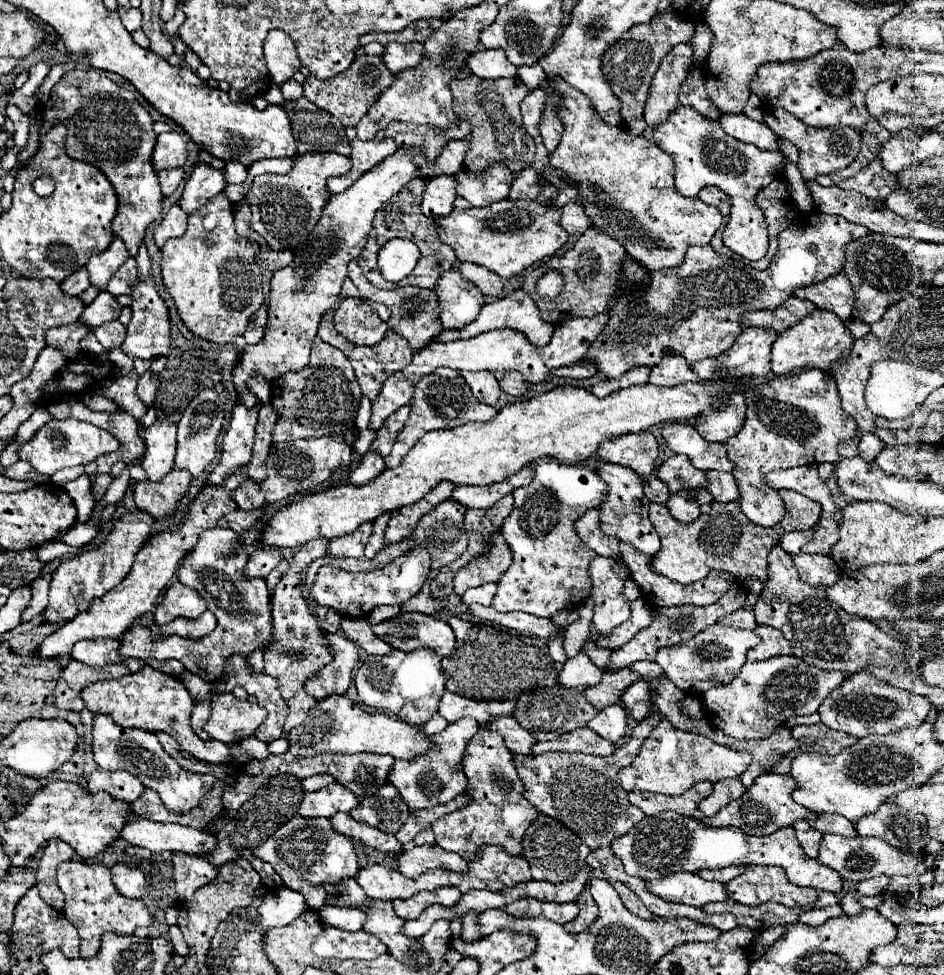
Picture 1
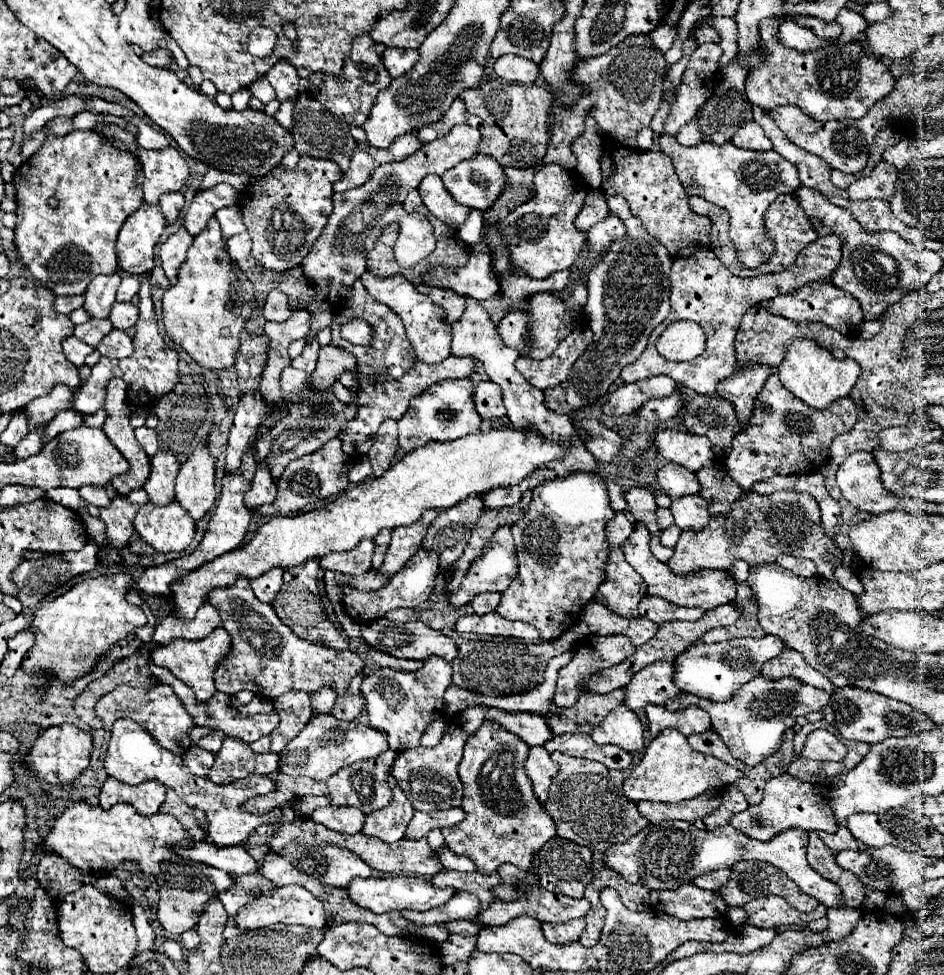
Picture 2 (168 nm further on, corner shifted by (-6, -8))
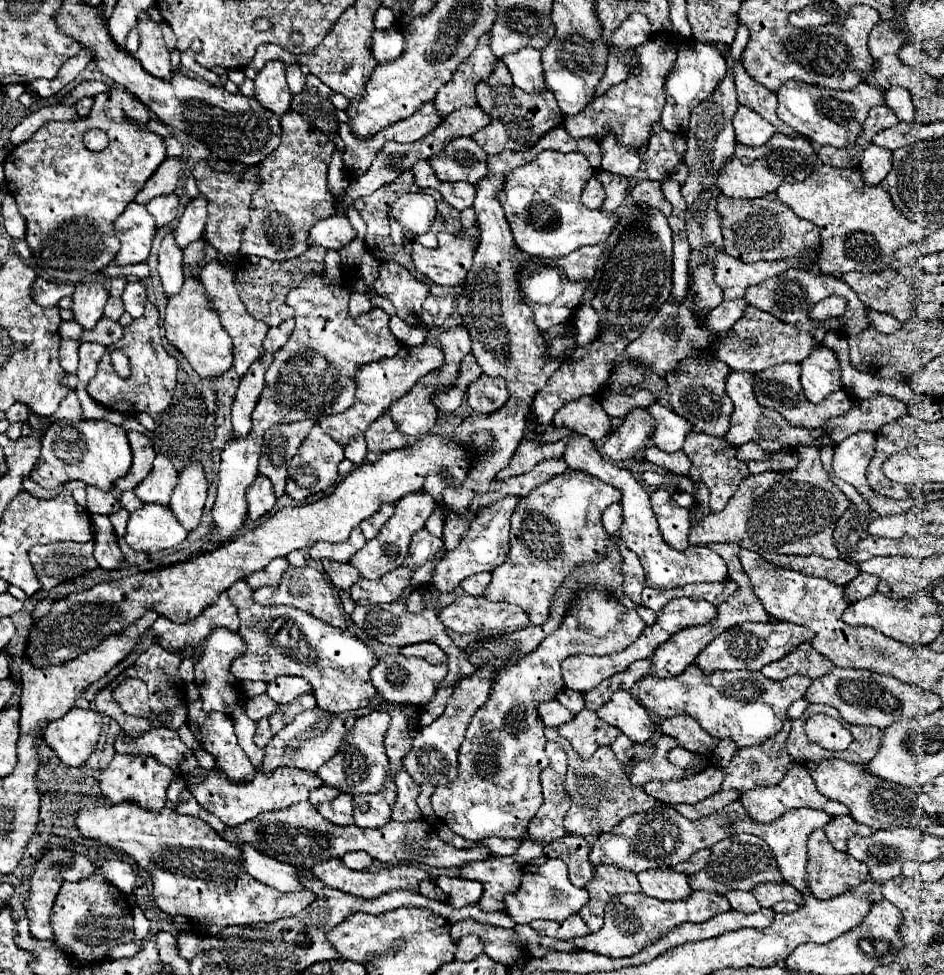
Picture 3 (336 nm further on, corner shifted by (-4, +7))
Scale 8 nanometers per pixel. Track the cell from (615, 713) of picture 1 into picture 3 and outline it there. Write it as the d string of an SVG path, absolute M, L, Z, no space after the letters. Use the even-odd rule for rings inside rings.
M626 690L614 692L612 698L598 710L598 718L622 730L622 734L626 734L632 742L646 742L656 730L648 712Z

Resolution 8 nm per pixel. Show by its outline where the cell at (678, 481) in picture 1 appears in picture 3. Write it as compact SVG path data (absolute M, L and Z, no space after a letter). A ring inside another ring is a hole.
M650 446L650 448L646 448L644 458L648 462L656 464L658 468L664 468L666 472L672 472L672 474L688 474L690 468L692 468L690 458L682 450L678 450L674 454L668 454L668 452L664 452L656 446Z

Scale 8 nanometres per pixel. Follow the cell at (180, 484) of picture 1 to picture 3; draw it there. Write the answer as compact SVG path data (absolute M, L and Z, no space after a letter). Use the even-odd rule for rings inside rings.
M142 504L128 518L128 528L124 540L134 550L154 552L178 546L186 538L186 530L168 506L162 504Z

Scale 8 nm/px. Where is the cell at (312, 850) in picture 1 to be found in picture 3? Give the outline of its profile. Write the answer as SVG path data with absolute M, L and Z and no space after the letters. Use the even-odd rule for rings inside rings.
M346 852L346 854L342 856L342 862L344 862L348 868L352 868L352 870L364 870L364 868L368 868L370 864L374 864L372 856L366 854L366 852Z

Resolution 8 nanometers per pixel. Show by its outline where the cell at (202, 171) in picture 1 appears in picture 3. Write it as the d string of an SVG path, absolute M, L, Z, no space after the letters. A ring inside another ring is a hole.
M200 194L188 202L188 206L174 230L174 236L180 244L180 248L202 238L204 226L206 226L206 198Z

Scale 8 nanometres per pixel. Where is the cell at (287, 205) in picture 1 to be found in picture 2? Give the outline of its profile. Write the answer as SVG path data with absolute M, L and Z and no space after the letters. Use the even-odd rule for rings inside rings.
M302 155L296 169L276 165L266 177L250 181L240 193L242 221L252 239L252 257L272 271L288 271L302 263L332 213L332 185L342 177L336 163Z

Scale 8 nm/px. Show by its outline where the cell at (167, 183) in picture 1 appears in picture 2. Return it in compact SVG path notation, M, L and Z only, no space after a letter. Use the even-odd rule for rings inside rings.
M166 193L160 197L160 209L164 213L166 225L172 225L178 219L178 213L182 207L184 207L182 193Z

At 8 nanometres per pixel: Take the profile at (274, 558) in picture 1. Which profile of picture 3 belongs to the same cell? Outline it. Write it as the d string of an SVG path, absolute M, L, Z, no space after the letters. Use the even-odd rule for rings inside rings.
M286 558L272 560L266 568L262 568L262 570L258 570L258 572L250 574L250 576L246 578L246 582L248 582L250 588L254 588L254 590L258 590L258 588L262 588L262 586L278 586L280 576L282 576L282 572L286 570L286 566L288 566Z

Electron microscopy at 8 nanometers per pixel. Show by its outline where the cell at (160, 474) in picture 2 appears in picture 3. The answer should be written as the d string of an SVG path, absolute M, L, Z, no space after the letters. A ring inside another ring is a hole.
M156 454L154 468L150 474L134 488L136 496L142 498L142 502L158 502L158 504L168 504L170 494L178 482L178 470L174 468L172 460L164 454Z

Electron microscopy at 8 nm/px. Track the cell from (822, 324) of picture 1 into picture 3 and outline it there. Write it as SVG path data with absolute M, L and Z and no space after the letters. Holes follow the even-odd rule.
M816 344L810 356L800 362L800 366L802 366L800 382L810 402L818 404L828 394L842 388L840 362L834 356L834 352L830 352L830 348L826 348L824 344Z

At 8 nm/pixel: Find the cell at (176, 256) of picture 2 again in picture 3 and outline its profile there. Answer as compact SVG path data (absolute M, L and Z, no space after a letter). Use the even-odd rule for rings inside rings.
M168 232L160 246L160 262L158 262L158 276L162 280L164 292L168 296L180 292L182 288L182 250L174 240L174 234Z

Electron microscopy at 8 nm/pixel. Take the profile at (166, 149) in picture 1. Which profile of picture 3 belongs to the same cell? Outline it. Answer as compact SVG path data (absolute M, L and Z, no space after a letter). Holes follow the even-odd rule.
M166 156L166 160L156 168L156 172L148 178L148 182L144 184L144 188L138 192L134 200L140 204L148 204L154 196L174 192L180 174L180 162L182 162L180 158Z

